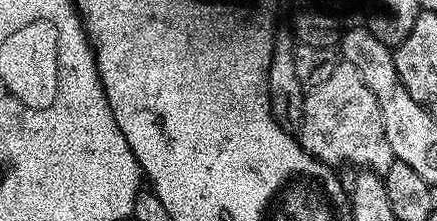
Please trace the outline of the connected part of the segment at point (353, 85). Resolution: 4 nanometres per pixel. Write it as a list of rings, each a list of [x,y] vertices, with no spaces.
[[[344,59],[338,60],[328,80],[306,92],[299,140],[306,151],[324,165],[358,165],[358,170],[383,175],[395,160],[391,143],[387,143],[387,131],[383,131],[379,99],[375,99],[371,87],[363,83],[363,75]]]

